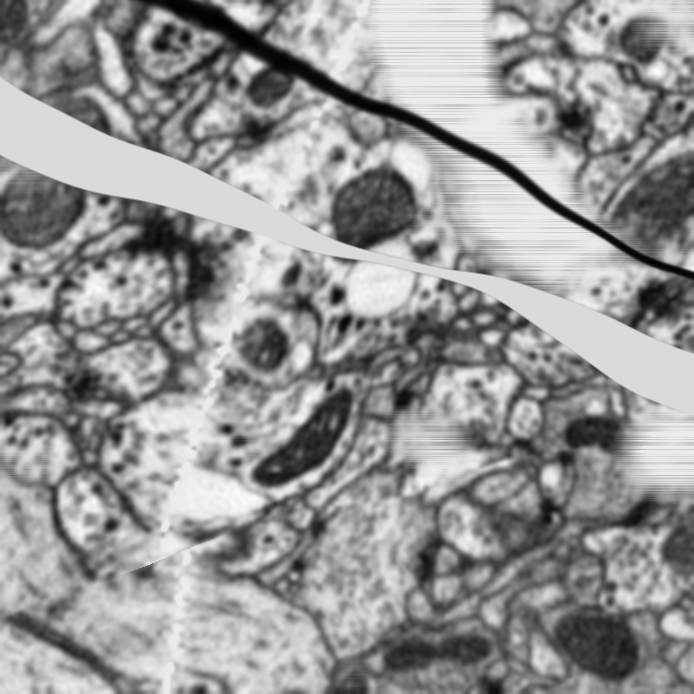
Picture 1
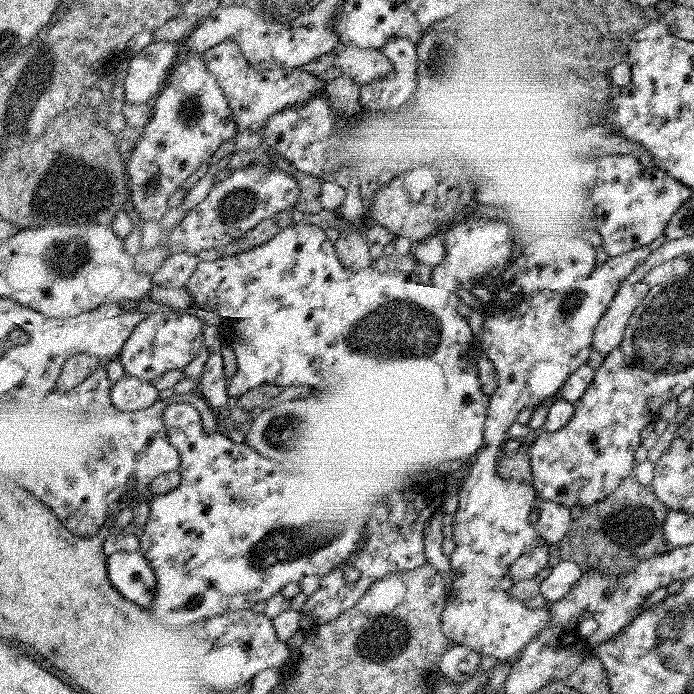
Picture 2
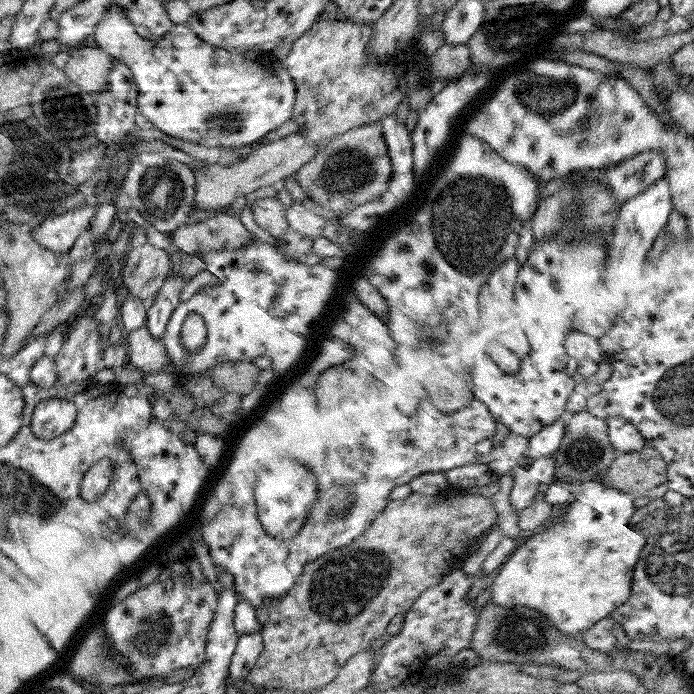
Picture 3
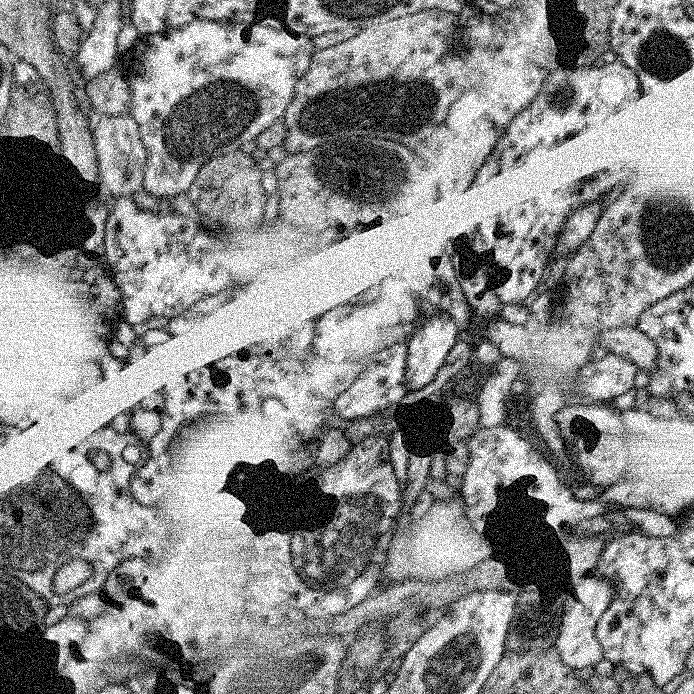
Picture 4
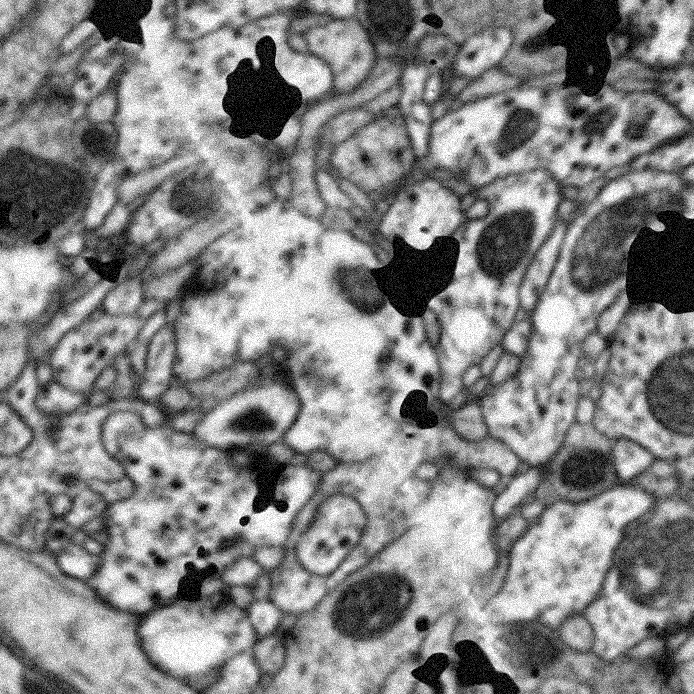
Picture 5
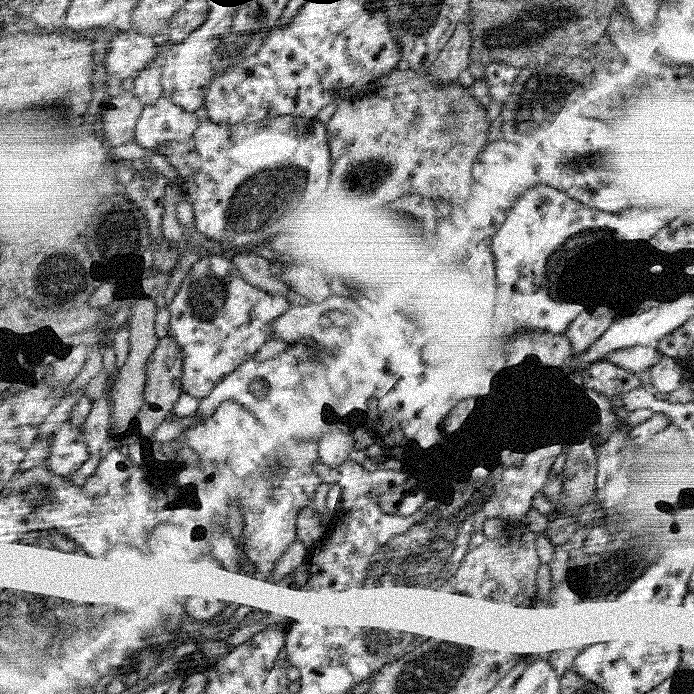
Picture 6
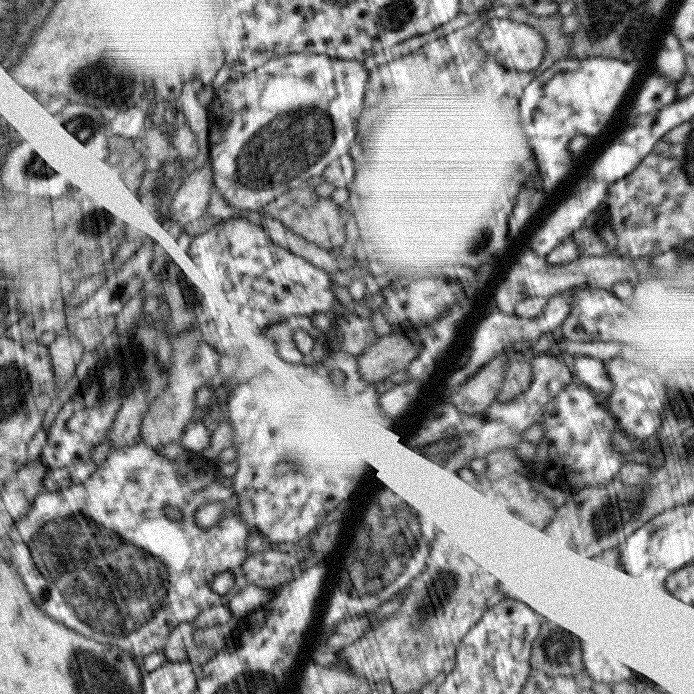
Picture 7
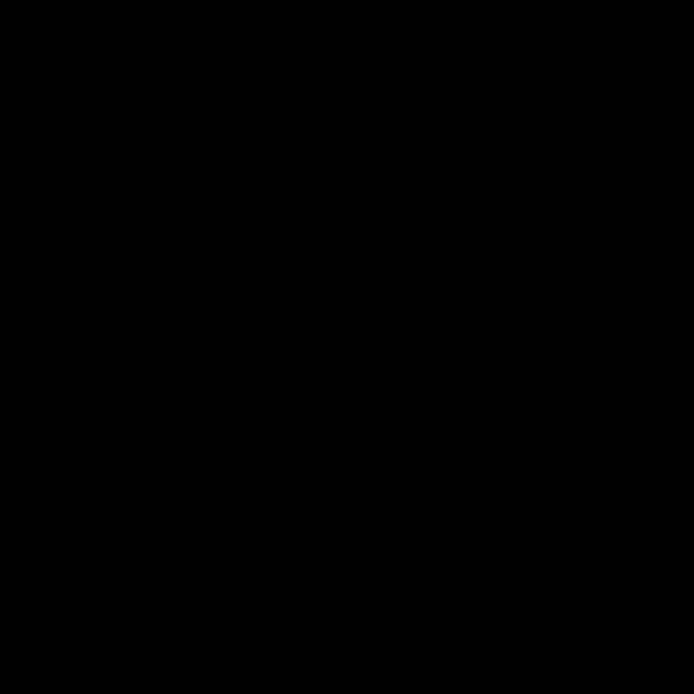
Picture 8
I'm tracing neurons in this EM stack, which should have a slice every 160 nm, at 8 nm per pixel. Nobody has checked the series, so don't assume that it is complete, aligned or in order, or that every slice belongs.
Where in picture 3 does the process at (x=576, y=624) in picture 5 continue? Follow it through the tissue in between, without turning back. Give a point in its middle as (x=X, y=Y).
(x=606, y=638)

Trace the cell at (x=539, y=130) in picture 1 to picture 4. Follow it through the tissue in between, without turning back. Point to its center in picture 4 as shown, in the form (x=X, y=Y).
(x=432, y=343)

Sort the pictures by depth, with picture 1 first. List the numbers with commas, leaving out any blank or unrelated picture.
1, 2, 5, 3, 6, 7, 4

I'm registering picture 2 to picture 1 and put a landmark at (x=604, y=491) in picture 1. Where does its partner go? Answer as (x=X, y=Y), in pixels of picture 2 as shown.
(x=609, y=583)

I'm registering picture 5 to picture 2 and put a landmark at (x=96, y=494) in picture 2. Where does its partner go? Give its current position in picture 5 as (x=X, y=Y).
(x=38, y=500)

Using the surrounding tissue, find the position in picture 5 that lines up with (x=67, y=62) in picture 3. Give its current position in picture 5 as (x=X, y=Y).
(x=99, y=101)

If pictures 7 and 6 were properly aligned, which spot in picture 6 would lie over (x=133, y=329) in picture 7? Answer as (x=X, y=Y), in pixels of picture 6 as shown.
(x=112, y=364)

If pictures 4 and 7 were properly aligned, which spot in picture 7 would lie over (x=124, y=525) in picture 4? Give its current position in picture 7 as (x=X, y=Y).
(x=202, y=579)

